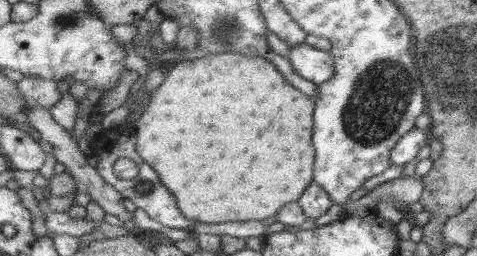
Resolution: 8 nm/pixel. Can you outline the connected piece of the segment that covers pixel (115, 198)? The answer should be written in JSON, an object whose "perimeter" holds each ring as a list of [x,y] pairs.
{"perimeter":[[[36,105],[36,107],[30,107],[25,114],[27,115],[29,124],[42,134],[43,139],[53,145],[52,155],[54,155],[57,161],[61,161],[67,168],[66,172],[74,177],[79,189],[78,193],[90,195],[94,203],[98,203],[106,212],[117,216],[124,222],[124,226],[133,228],[134,213],[124,205],[124,194],[122,194],[120,190],[116,190],[112,184],[108,184],[106,178],[100,174],[98,168],[94,168],[94,166],[88,162],[88,156],[80,150],[78,141],[73,137],[73,134],[54,120],[50,109]]]}

